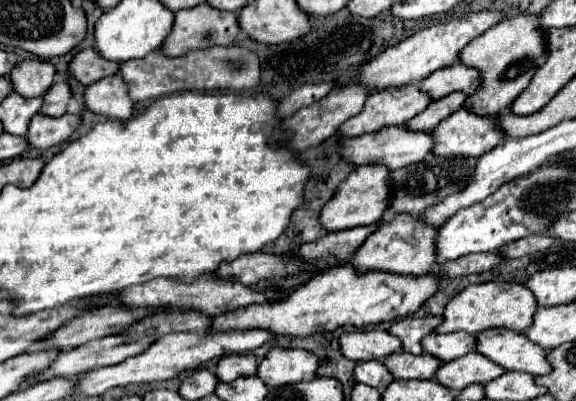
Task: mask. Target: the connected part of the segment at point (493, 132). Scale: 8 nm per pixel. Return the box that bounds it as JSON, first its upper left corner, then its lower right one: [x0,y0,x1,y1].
[433,107,507,157]

